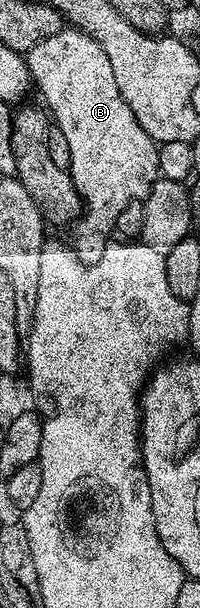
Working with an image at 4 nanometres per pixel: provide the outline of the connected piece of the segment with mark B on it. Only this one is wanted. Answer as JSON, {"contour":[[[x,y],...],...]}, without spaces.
{"contour":[[[63,29],[39,41],[27,52],[27,62],[32,82],[36,90],[37,87],[41,90],[52,122],[63,129],[63,137],[67,137],[67,145],[71,149],[71,165],[67,170],[73,179],[74,189],[81,194],[83,204],[83,214],[71,227],[71,250],[82,263],[88,265],[103,257],[117,226],[119,213],[123,213],[127,205],[141,203],[151,193],[153,183],[159,178],[158,144],[154,143],[143,125],[135,121],[131,105],[123,101],[123,93],[119,93],[119,85],[115,85],[115,73],[111,70],[111,61],[107,61],[107,53],[103,53],[99,44],[84,31]]]}

